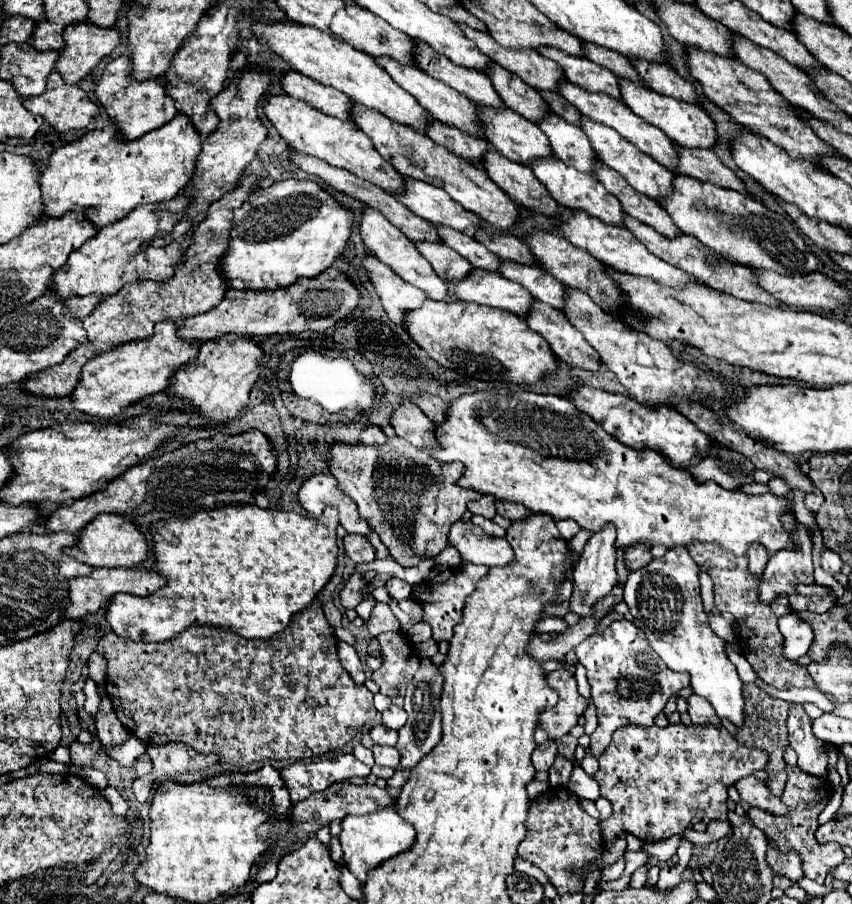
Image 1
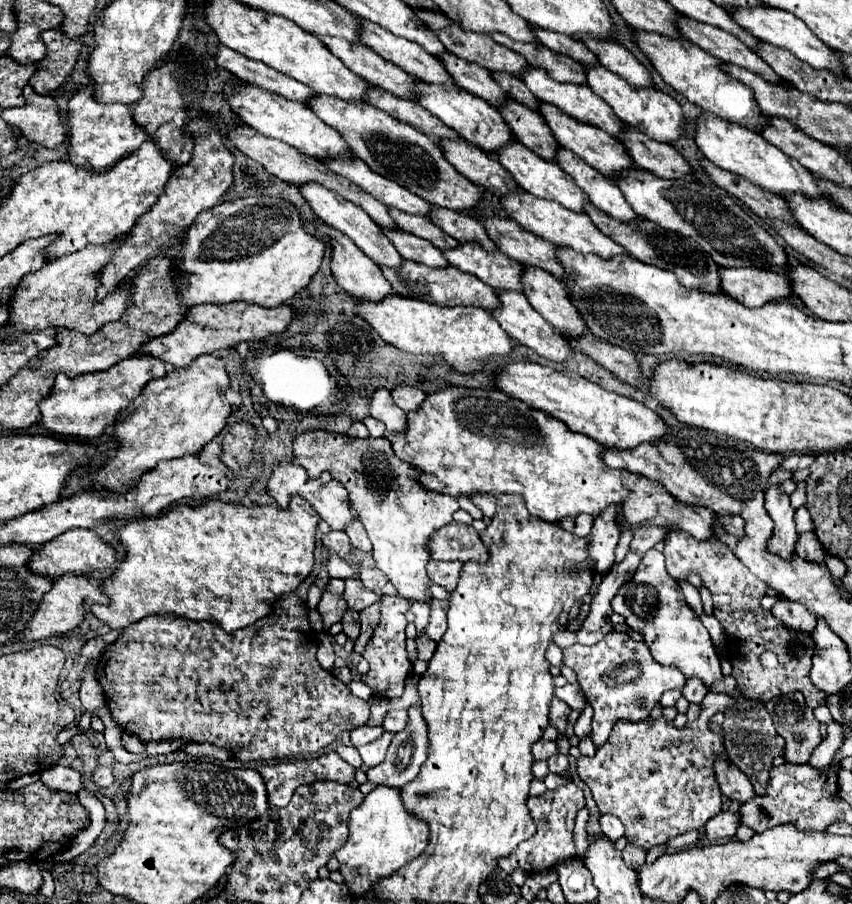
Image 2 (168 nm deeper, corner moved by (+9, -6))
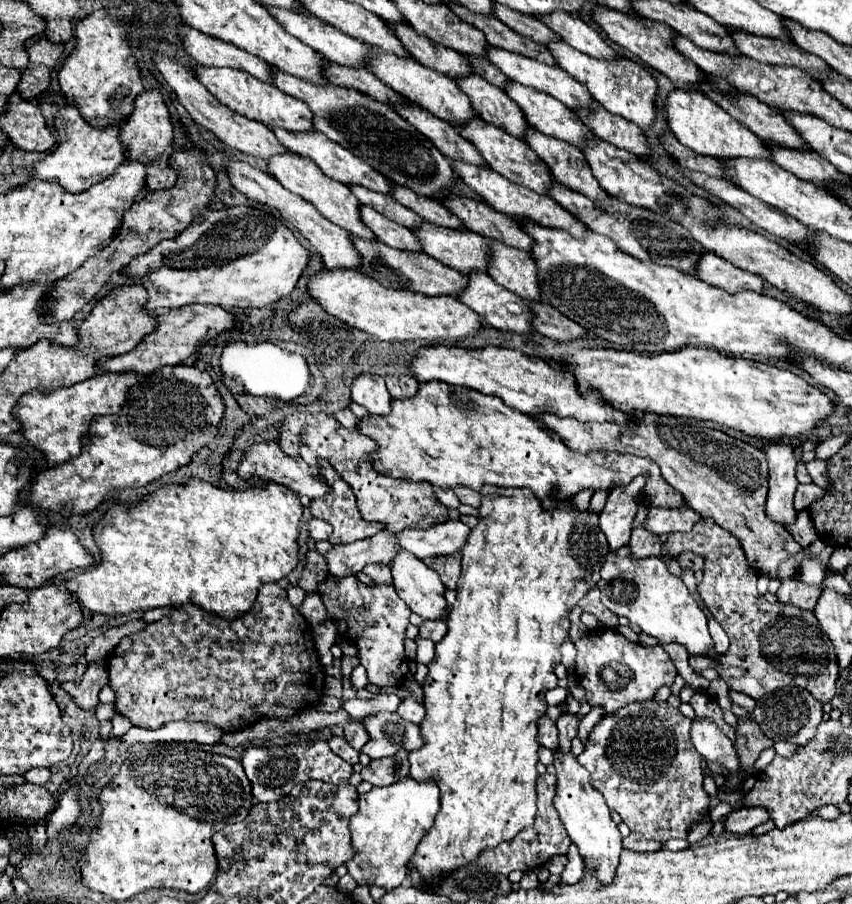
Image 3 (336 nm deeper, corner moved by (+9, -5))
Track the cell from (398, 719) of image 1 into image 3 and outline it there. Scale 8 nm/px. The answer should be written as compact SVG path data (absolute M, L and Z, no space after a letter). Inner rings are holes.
M404 699L398 707L398 715L402 715L402 719L406 719L410 723L420 723L426 715L426 709L422 703L418 703L414 699Z

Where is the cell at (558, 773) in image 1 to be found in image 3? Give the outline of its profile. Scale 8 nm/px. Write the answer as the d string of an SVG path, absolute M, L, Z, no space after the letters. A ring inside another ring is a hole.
M564 713L558 717L556 727L560 731L560 751L570 751L570 741L578 735L578 725L580 725L578 715Z

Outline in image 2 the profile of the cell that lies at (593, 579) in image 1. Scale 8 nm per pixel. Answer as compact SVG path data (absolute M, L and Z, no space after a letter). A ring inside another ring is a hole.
M604 512L594 520L588 536L588 556L594 558L594 572L606 574L614 564L614 548L620 538L620 528L614 524L614 512Z

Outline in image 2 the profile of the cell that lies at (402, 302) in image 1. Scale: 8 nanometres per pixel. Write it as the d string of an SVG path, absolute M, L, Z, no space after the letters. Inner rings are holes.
M322 226L322 230L332 238L332 262L330 262L330 268L332 268L332 274L336 278L336 282L348 292L352 294L354 298L362 300L362 302L382 302L386 296L392 296L396 294L392 284L384 278L382 270L378 264L370 262L370 258L354 246L354 242L344 236L342 232L330 228L330 226Z

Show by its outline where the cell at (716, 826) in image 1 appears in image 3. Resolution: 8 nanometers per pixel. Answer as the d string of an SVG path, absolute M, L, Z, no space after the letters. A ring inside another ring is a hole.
M742 807L734 813L730 813L728 817L724 817L726 821L726 831L734 833L734 835L748 835L752 833L752 829L760 823L766 823L768 811L764 807Z

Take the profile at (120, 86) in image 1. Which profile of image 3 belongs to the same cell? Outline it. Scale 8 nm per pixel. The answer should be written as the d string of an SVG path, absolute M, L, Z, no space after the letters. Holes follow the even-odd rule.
M70 105L60 109L60 115L56 117L54 127L58 133L58 147L52 155L32 165L32 173L36 179L56 181L68 193L82 193L88 187L110 177L114 169L126 159L124 147L118 139L118 127L106 127L106 131L94 131Z

